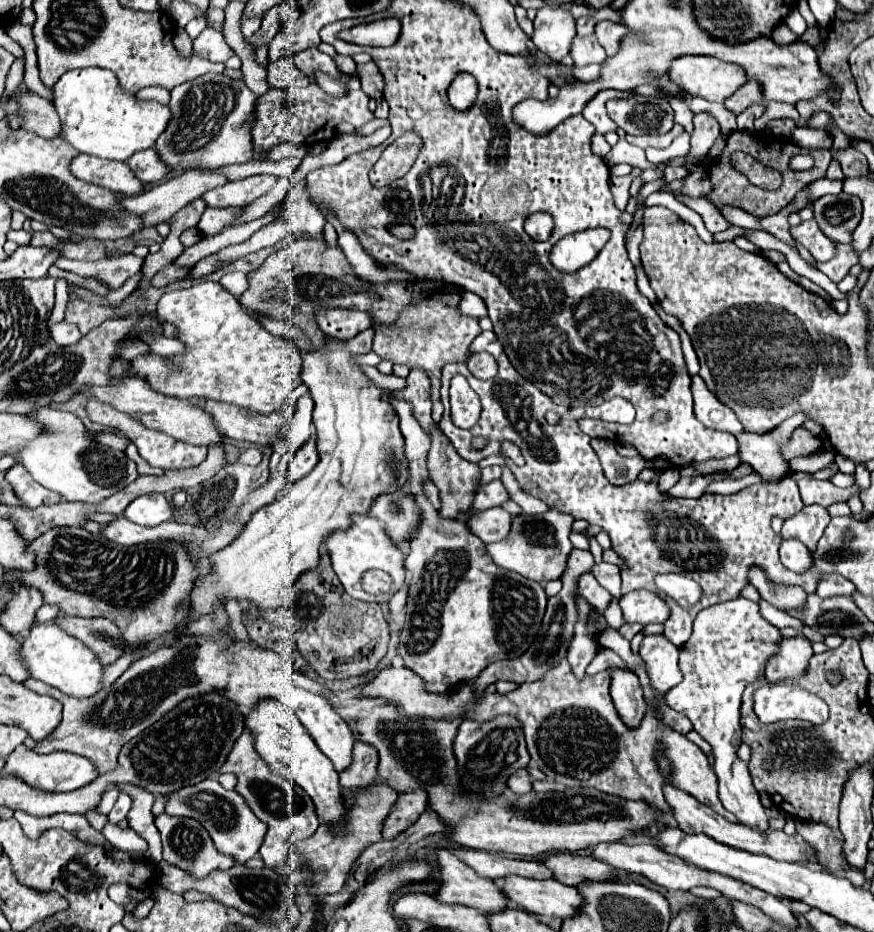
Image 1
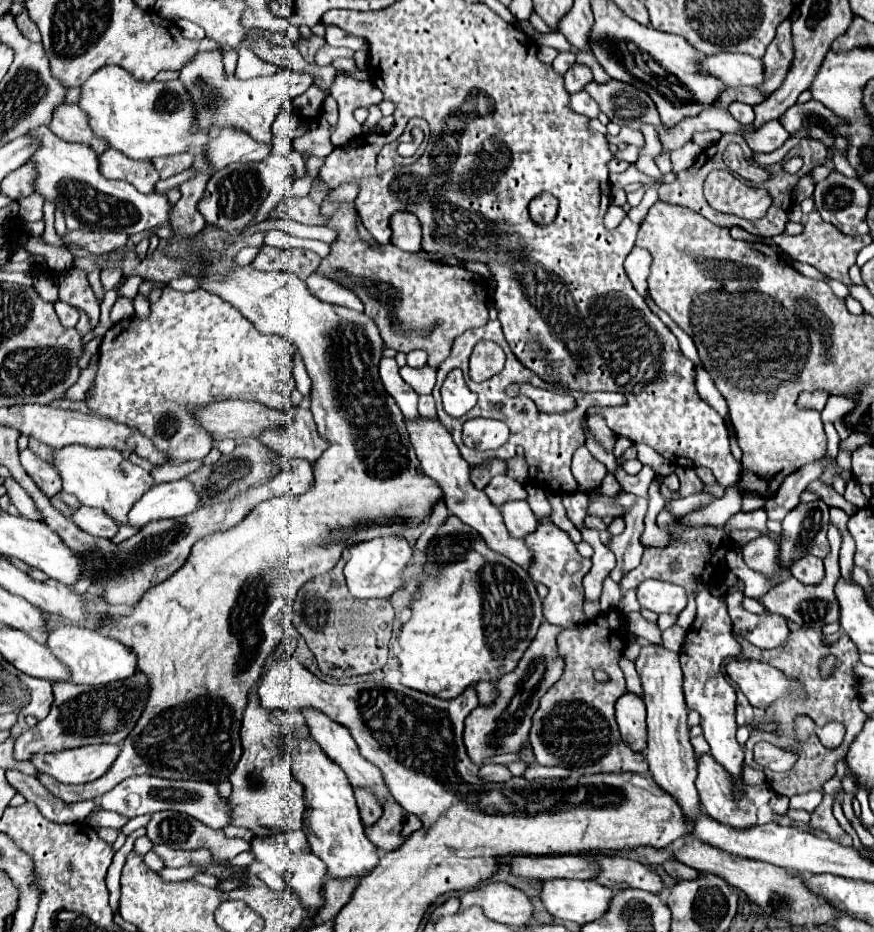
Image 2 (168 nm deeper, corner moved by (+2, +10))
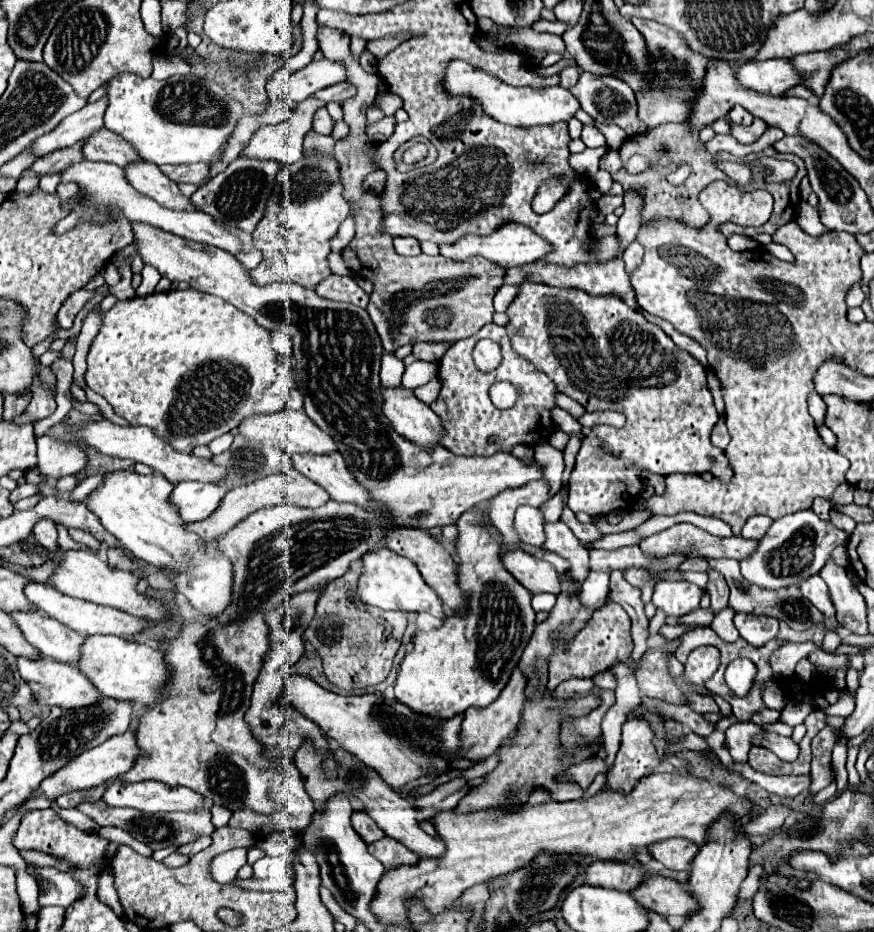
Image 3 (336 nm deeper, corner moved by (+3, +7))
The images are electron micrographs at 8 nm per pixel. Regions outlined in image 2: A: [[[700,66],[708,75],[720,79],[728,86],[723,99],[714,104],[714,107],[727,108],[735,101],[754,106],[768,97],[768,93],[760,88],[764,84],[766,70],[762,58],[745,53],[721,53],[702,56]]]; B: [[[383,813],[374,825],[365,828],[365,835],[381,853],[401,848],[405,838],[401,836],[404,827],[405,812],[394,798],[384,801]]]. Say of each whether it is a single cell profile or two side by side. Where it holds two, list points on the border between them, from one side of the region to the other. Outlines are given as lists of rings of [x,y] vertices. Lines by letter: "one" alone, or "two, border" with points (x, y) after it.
A: two, border (728, 88), (741, 85), (759, 88)
B: one

